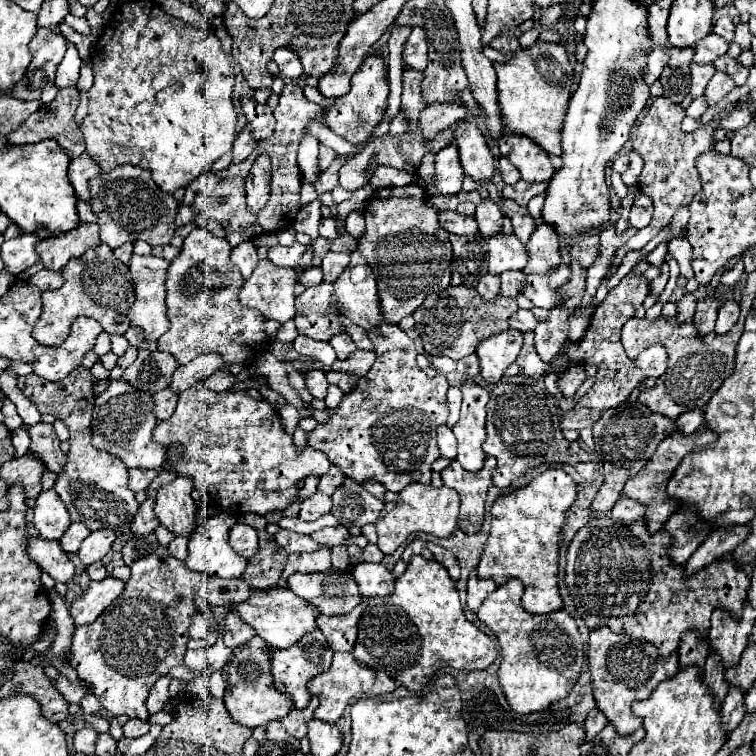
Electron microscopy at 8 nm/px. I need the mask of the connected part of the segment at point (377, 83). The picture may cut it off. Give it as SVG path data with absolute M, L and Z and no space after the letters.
M369 56L355 72L355 78L351 78L351 92L335 100L333 106L329 106L327 126L337 136L343 136L351 144L367 142L375 126L383 122L383 114L387 110L387 94L389 94L389 86L387 86L387 70L383 64L383 56Z

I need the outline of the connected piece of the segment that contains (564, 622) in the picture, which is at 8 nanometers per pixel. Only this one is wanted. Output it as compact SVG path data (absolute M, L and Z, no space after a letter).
M513 578L513 580L509 580L509 584L499 586L491 596L487 596L487 600L483 602L483 606L477 612L477 618L483 624L487 624L499 640L499 646L501 646L499 680L501 680L501 688L511 704L511 708L517 714L531 714L531 712L547 710L551 704L563 700L571 692L571 688L575 686L575 682L581 676L581 668L583 668L583 660L585 660L585 646L583 646L581 634L577 630L577 624L567 610L557 610L557 612L551 612L545 616L543 614L535 616L535 614L529 614L527 610L523 610L521 596L523 596L523 584Z

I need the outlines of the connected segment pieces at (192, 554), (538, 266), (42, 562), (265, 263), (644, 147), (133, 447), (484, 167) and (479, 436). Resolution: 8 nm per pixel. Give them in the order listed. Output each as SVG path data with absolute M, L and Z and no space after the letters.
M229 512L207 520L189 540L187 568L217 578L241 578L247 568L247 558L235 554L229 546L229 530L235 522L237 518Z
M539 222L535 236L527 242L527 256L529 262L525 266L525 274L547 274L557 270L561 264L561 254L559 254L559 240L555 238L555 232L551 232L551 226L543 226Z
M29 538L29 554L55 582L69 582L75 576L75 564L63 552L59 540Z
M261 260L253 276L239 292L239 302L259 310L269 320L283 324L295 316L295 280L295 270L279 268L269 260Z
M659 96L655 98L651 106L648 108L645 116L641 118L638 124L638 130L635 132L635 140L633 140L633 150L643 158L643 172L641 172L641 180L639 180L639 188L643 194L647 194L653 204L655 204L655 214L653 220L647 228L639 230L633 238L629 238L629 242L619 248L611 259L609 271L614 271L619 267L623 258L629 250L639 250L643 242L649 242L649 238L653 238L653 234L659 234L661 228L665 228L675 210L679 206L689 206L693 196L701 190L701 182L699 182L699 174L695 168L695 160L699 154L707 152L713 148L713 136L715 125L719 118L722 118L727 112L737 107L737 102L727 106L725 110L717 114L709 123L709 126L695 130L693 134L681 132L681 123L685 117L685 109L680 104L675 104L668 98Z
M111 380L109 388L95 396L95 408L93 408L93 444L99 450L107 450L109 454L115 454L121 458L129 468L149 468L149 470L161 470L165 462L165 450L163 446L155 446L151 434L157 424L157 418L153 414L151 394L139 392L133 386L127 386L123 380Z
M459 120L459 130L455 144L459 146L461 154L461 166L465 174L477 184L481 192L487 190L487 182L493 182L493 176L497 174L495 170L495 158L487 146L487 140L483 132L473 124Z
M465 382L461 386L461 392L461 418L453 426L453 434L459 442L459 452L455 460L465 470L479 472L487 458L481 444L485 442L485 406L489 402L489 392L473 382Z

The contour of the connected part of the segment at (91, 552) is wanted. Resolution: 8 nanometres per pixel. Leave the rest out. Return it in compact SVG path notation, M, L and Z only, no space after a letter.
M107 528L107 530L91 532L91 534L83 540L77 556L79 556L81 562L87 564L87 566L93 564L93 562L97 562L97 560L103 560L105 554L111 550L115 538L117 538L117 536L115 536L115 530L109 530L109 528Z

